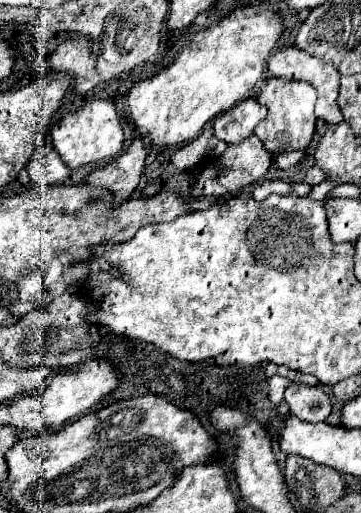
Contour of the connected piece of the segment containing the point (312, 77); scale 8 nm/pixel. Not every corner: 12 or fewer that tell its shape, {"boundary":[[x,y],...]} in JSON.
{"boundary":[[298,47],[268,59],[272,77],[310,83],[316,93],[316,117],[342,121],[338,107],[340,77]]}

